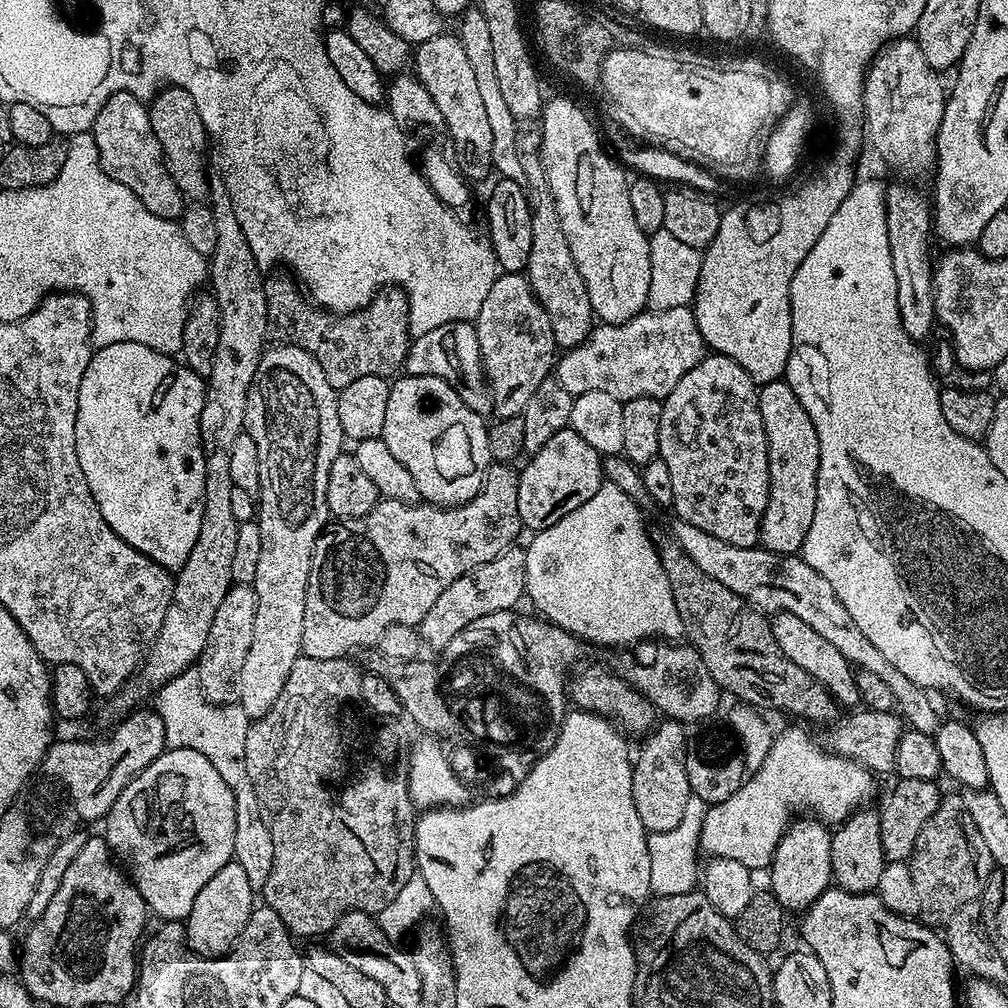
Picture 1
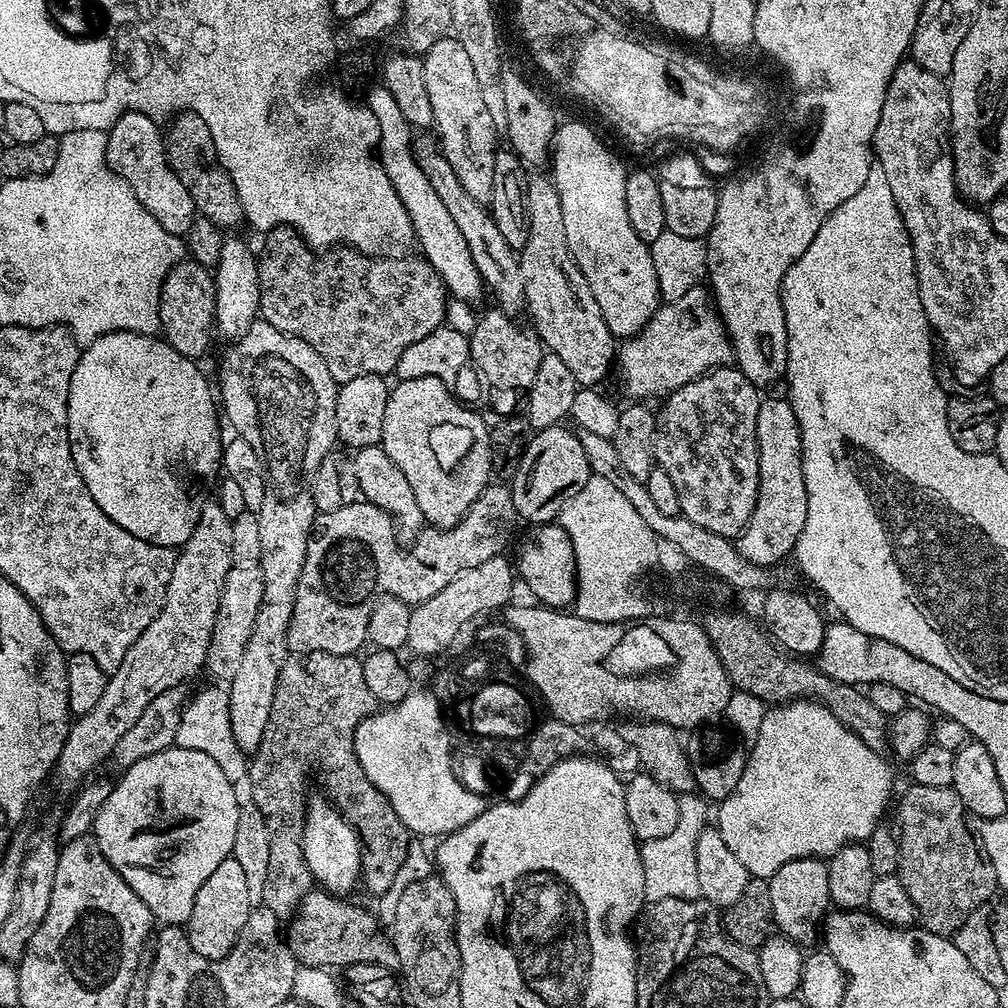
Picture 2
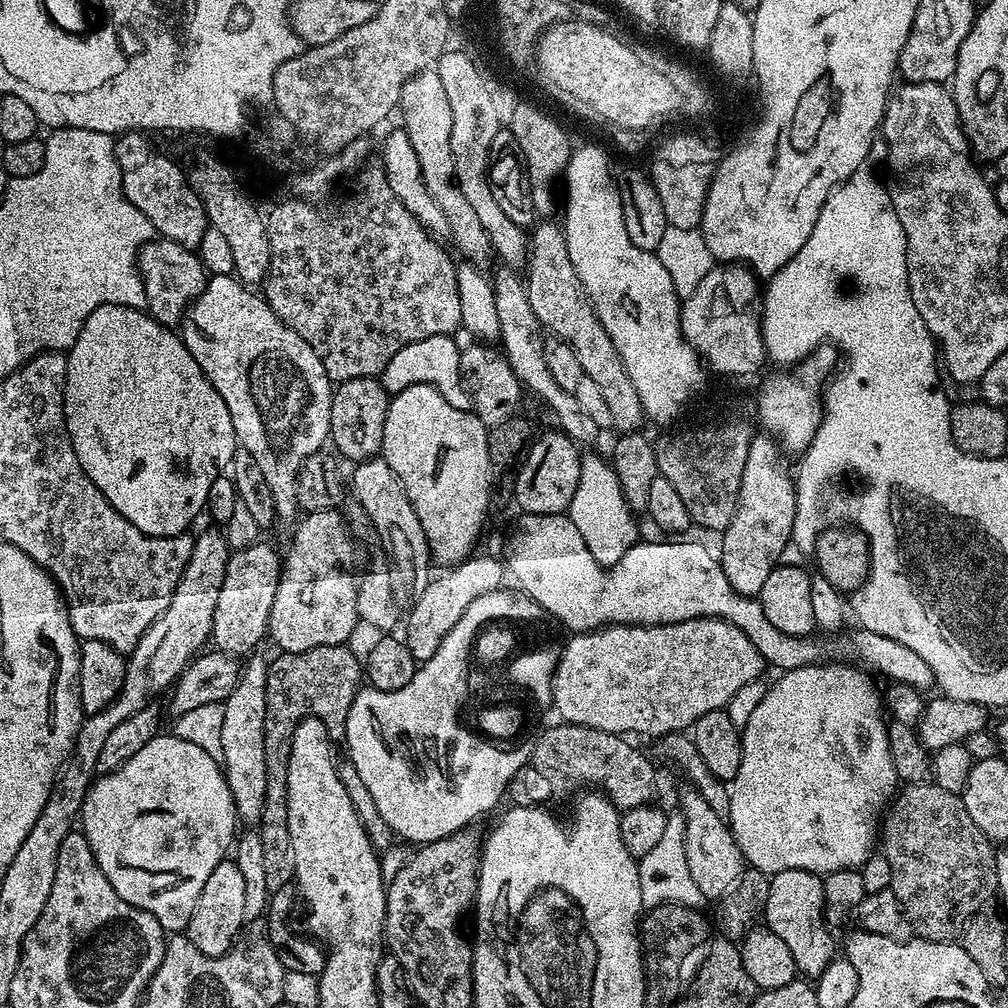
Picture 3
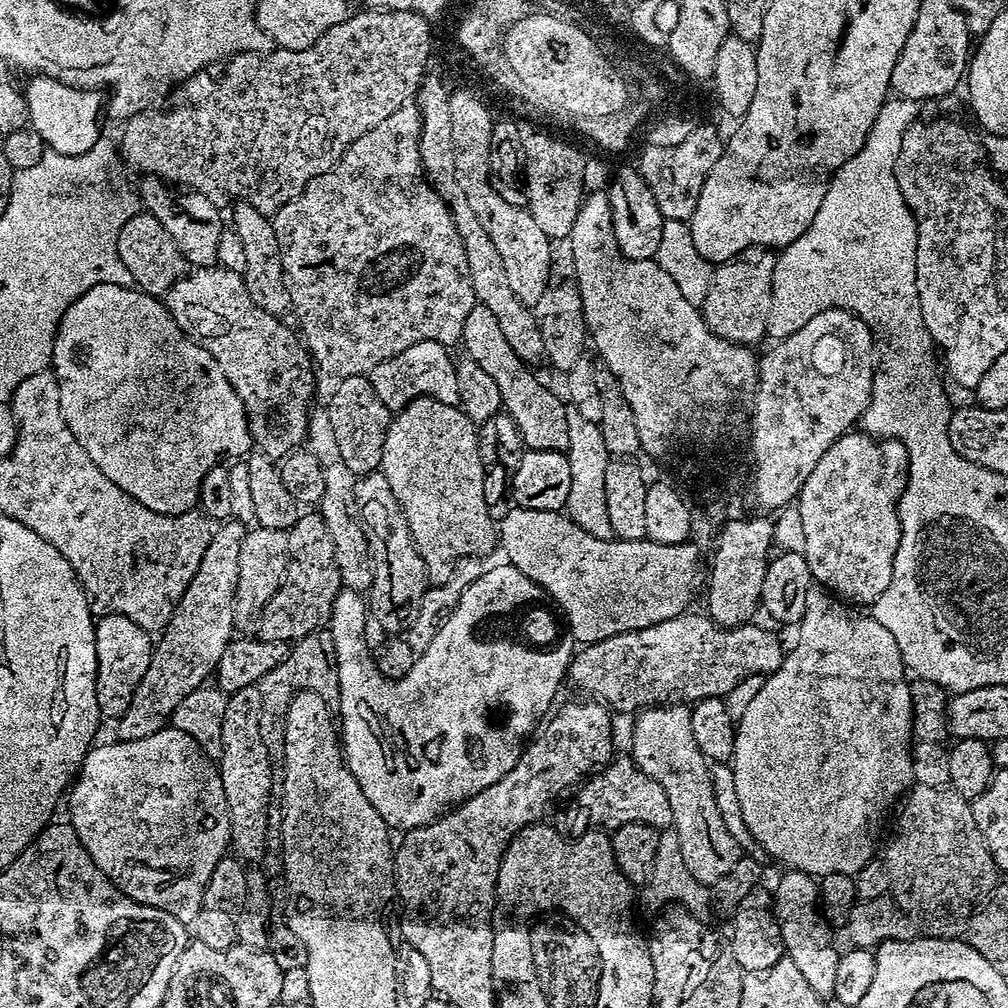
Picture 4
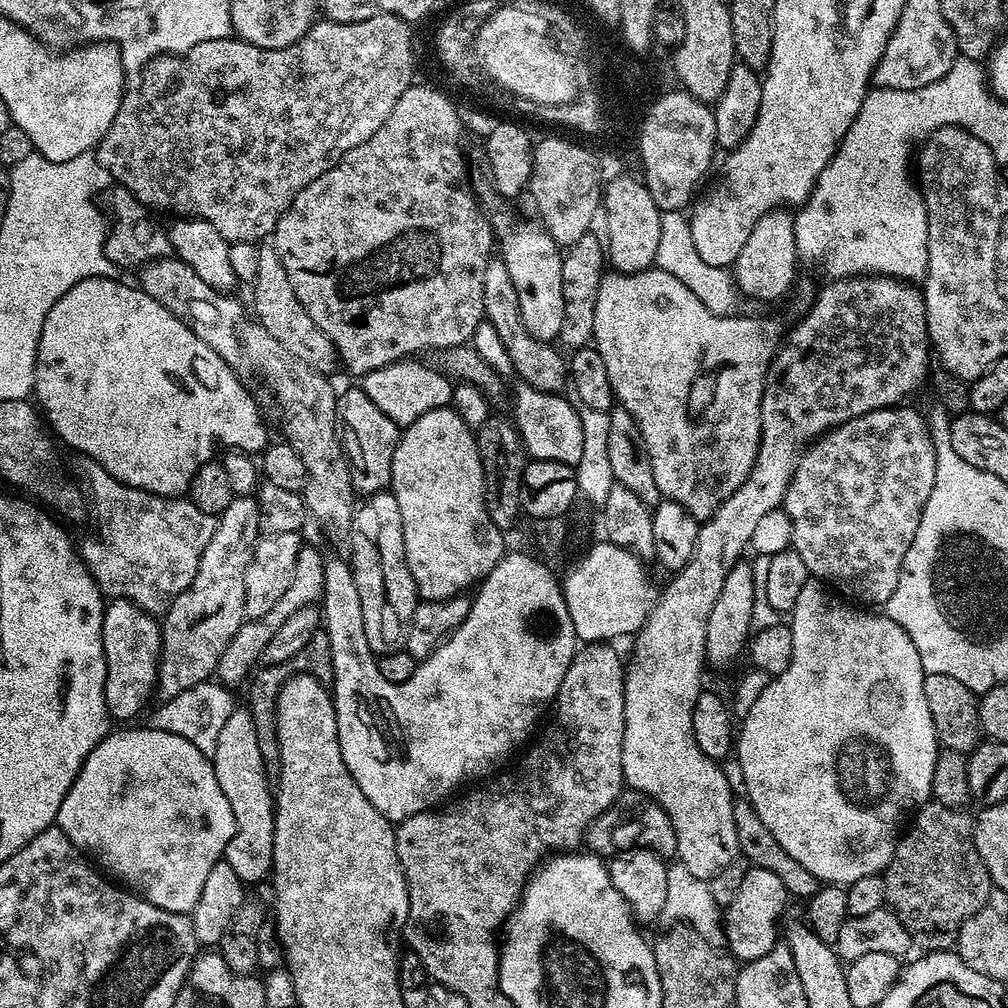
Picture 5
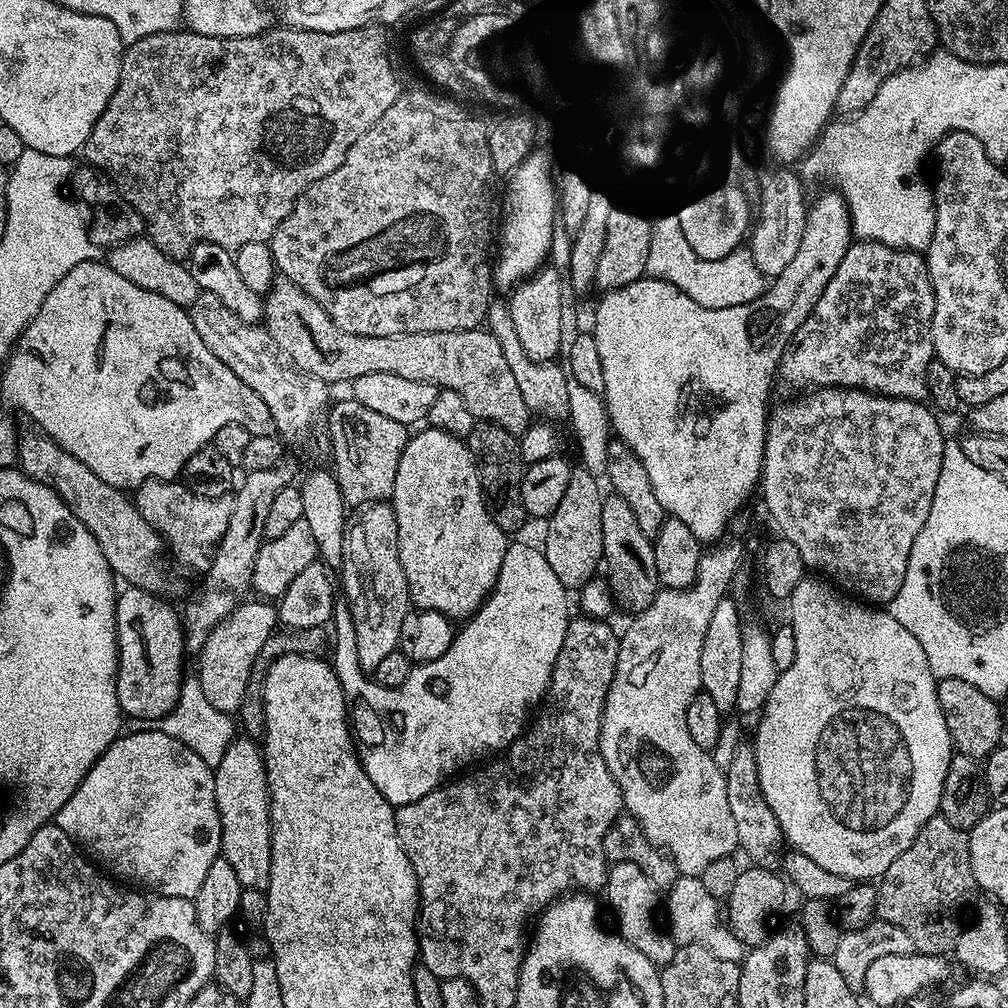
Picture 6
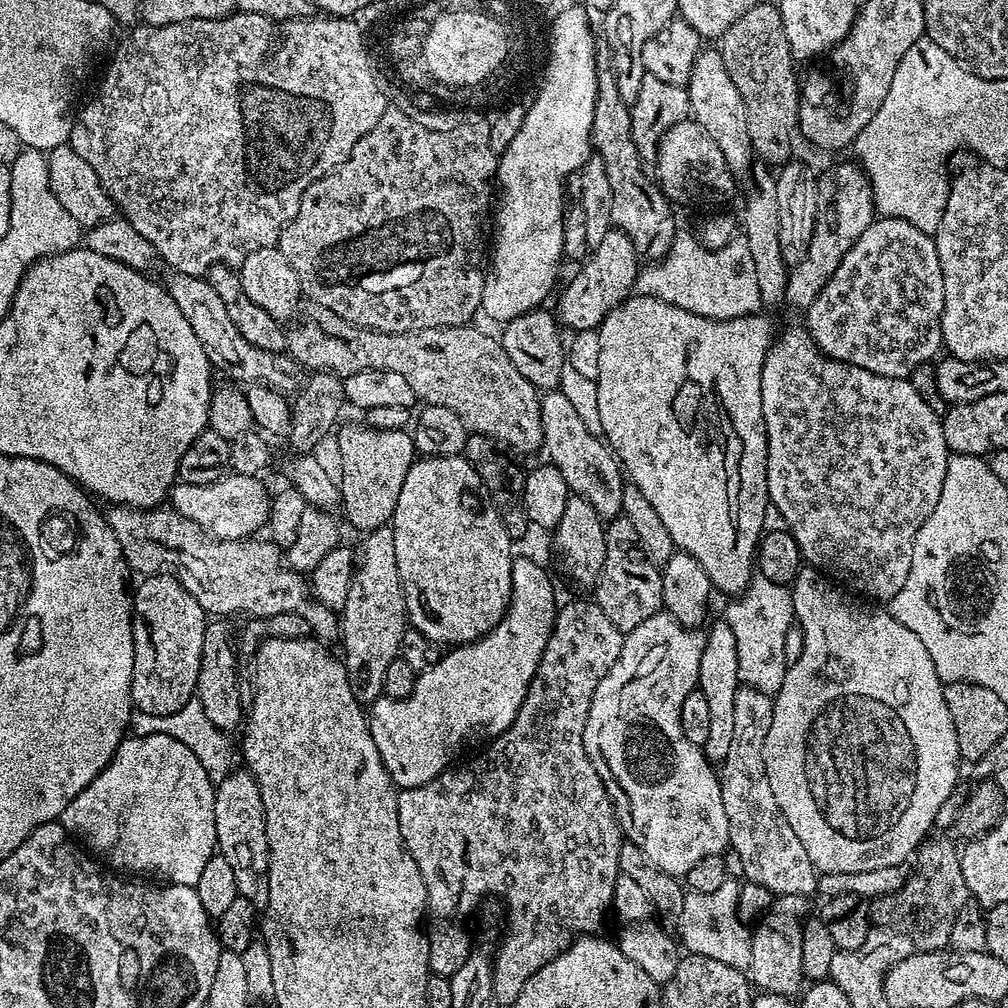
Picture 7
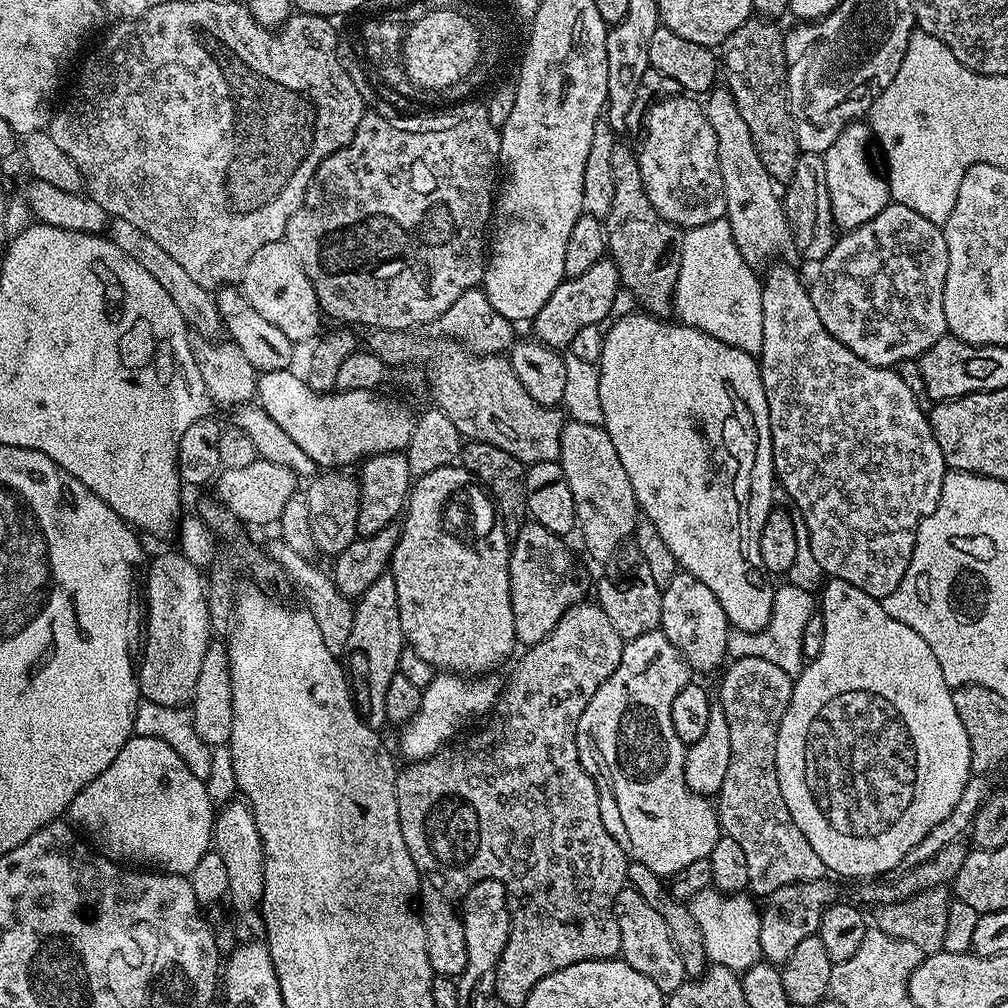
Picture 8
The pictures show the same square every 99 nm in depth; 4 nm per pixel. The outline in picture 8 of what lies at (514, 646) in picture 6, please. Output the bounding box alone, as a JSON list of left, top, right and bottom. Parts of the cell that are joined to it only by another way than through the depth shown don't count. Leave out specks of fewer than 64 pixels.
[399,674,502,762]

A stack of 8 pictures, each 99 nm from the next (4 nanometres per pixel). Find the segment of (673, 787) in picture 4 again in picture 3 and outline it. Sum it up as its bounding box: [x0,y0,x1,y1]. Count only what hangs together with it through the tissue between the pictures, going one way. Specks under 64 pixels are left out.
[678,790,746,902]

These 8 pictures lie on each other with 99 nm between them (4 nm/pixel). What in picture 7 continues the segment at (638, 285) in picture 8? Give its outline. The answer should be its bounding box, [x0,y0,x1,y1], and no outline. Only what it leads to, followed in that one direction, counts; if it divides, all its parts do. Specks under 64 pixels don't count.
[592,50,678,262]

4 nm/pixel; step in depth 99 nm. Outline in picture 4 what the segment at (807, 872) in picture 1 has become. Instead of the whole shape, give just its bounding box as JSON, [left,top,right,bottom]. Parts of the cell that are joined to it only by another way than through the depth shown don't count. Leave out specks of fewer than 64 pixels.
[771,870,841,998]

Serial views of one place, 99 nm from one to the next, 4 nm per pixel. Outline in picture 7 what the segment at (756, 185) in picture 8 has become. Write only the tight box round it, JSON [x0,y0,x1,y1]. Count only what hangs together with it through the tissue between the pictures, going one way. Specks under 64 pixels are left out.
[686,47,754,174]

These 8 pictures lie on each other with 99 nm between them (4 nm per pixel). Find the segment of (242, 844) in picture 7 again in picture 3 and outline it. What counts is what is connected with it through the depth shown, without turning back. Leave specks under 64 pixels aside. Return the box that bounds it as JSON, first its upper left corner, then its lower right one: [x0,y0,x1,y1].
[222,659,268,825]

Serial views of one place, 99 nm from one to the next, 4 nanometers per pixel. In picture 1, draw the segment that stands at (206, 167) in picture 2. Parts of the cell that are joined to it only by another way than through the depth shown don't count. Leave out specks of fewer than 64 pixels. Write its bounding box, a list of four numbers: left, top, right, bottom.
[148,86,210,201]

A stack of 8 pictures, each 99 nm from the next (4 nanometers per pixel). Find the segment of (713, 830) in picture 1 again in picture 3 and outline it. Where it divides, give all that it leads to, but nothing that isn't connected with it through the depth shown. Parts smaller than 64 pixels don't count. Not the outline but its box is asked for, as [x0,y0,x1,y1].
[727,662,898,874]

